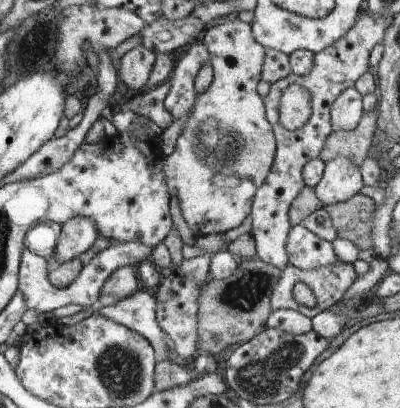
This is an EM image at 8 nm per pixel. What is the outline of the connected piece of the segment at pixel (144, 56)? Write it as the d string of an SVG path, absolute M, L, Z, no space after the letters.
M142 44L132 48L130 52L124 54L120 68L117 70L120 82L129 90L140 92L151 77L151 71L155 67L157 57L158 55L149 45Z

